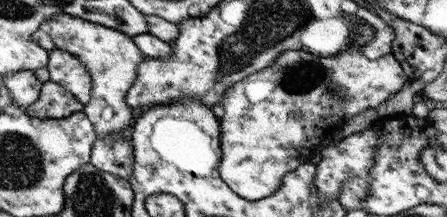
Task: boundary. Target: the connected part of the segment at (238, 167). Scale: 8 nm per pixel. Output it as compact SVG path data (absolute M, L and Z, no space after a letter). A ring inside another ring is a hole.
M351 16L358 32L356 40L343 48L335 57L319 56L306 50L287 50L275 59L275 63L235 82L220 101L219 120L222 130L222 161L220 176L235 193L249 201L274 195L283 184L283 177L322 151L323 129L343 125L368 108L377 108L397 94L409 81L399 61L392 53L369 59L360 47L368 45L376 37L376 30L363 19Z

